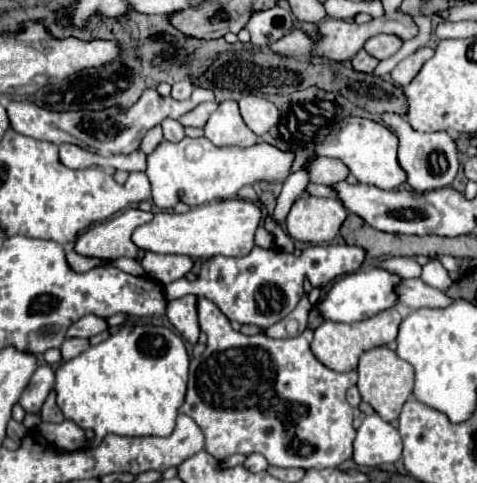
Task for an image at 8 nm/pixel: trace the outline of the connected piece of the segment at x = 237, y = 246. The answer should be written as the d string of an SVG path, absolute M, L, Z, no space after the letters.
M225 199L213 201L187 213L167 213L159 211L149 223L135 229L131 241L143 251L151 253L179 253L193 259L209 259L215 255L243 257L253 249L253 235L263 219L261 207L253 201L243 199Z

